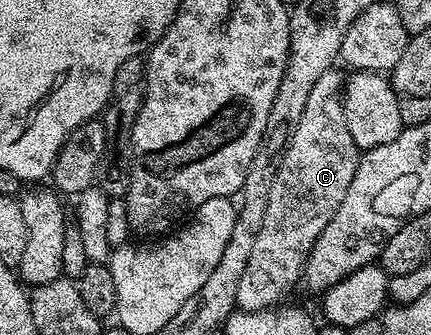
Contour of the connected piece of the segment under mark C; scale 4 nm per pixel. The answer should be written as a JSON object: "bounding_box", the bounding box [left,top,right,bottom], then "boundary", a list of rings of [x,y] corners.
{"bounding_box":[236,67,360,312],"boundary":[[[332,67],[324,74],[320,74],[319,80],[316,81],[316,87],[312,89],[312,95],[309,96],[308,103],[304,106],[304,115],[300,118],[300,126],[296,126],[296,134],[292,134],[290,144],[287,146],[284,155],[282,155],[282,162],[276,174],[276,182],[272,184],[272,194],[268,200],[268,211],[264,214],[264,226],[260,226],[260,234],[256,234],[256,242],[252,245],[252,255],[248,258],[248,270],[244,270],[244,275],[240,277],[240,286],[236,289],[236,305],[241,311],[264,312],[281,305],[285,301],[282,299],[293,290],[294,283],[297,285],[301,281],[302,271],[306,269],[306,259],[310,257],[310,251],[316,246],[316,240],[320,238],[324,226],[328,226],[328,222],[332,222],[336,210],[340,210],[340,202],[344,202],[344,194],[348,194],[348,186],[352,186],[352,178],[356,174],[360,149],[356,146],[356,142],[352,142],[352,133],[348,130],[348,118],[344,116],[344,106],[342,105],[344,76],[343,73],[340,74],[338,71],[337,67]]]}

